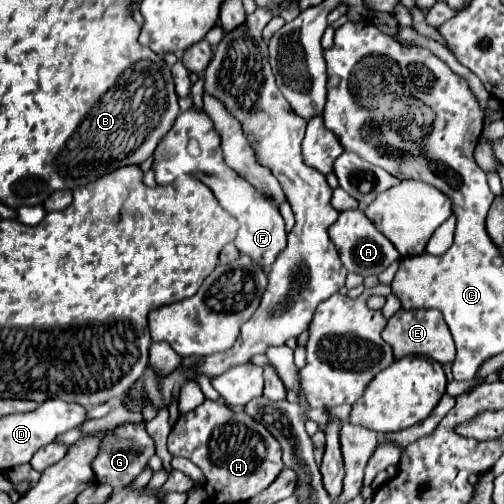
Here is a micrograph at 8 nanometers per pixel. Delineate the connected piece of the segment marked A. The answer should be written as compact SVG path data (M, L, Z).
M360 208L340 212L338 220L328 228L328 236L334 242L344 268L348 272L356 272L356 274L360 274L364 278L366 276L372 276L372 274L378 276L392 262L396 262L400 258L400 254L396 252L394 244L376 230L376 226L368 220L368 216L364 214L364 210L360 210Z

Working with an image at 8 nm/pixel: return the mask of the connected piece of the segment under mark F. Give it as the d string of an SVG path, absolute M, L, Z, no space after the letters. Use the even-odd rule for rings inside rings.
M192 106L188 112L180 112L180 116L176 118L176 124L172 124L172 132L168 132L164 140L160 140L152 156L154 156L152 170L156 174L156 184L162 184L162 186L172 184L182 174L198 176L202 182L208 184L208 188L212 188L220 206L238 220L240 228L234 240L236 248L248 254L260 266L264 268L272 266L276 256L286 248L284 220L276 204L272 204L268 196L264 196L262 192L256 192L256 188L252 188L252 184L248 184L244 176L236 176L236 172L232 172L232 168L224 164L224 156L220 152L220 134L212 126L212 120L206 116L204 110L196 110ZM190 142L196 142L196 150L190 150Z

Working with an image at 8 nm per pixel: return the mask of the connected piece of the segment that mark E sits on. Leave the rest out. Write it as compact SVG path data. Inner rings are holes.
M400 308L388 320L388 324L382 332L382 338L392 346L396 358L404 358L410 354L426 354L428 358L438 360L440 364L448 364L448 362L454 362L454 356L456 356L452 334L450 334L446 322L442 322L442 314L438 310L426 310L426 308L404 310L404 308Z

